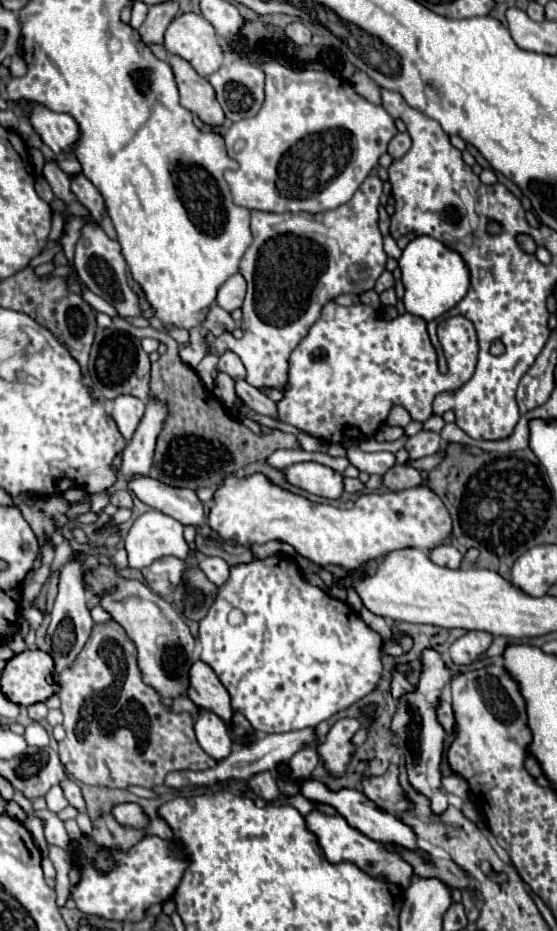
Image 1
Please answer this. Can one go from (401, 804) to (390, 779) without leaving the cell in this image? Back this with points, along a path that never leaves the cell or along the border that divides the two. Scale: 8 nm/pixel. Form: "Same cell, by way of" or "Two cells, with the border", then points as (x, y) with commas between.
Same cell, by way of (396, 806)

